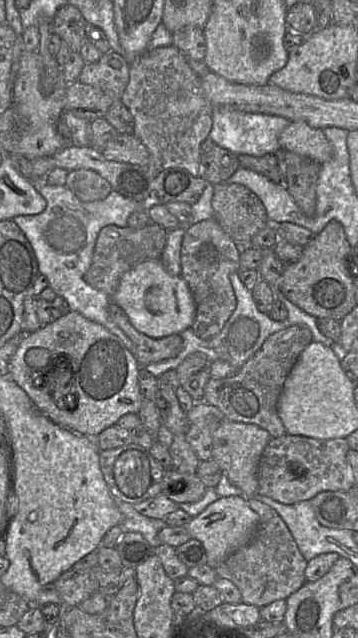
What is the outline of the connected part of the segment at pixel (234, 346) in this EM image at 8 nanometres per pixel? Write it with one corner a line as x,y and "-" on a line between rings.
238,272
229,275
230,282
236,296
236,308
220,333
211,340
207,340
209,346
195,349
193,353
203,353
210,362
224,360
235,369
239,369
243,364
260,349
264,341
272,334
287,328
289,323
285,321
274,321
269,315
260,312
253,300
252,291
247,289
242,283

